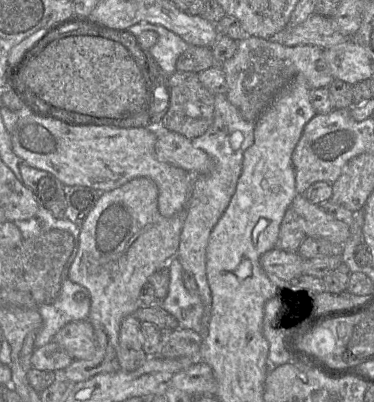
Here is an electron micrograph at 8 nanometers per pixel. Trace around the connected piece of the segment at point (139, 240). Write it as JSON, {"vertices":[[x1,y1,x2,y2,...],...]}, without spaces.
{"vertices":[[146,177,132,179,119,188,101,194,80,226,78,252,68,272,72,282,84,286,89,291,91,304,88,321,94,327,96,349,90,359,73,360,62,372,57,372,62,378,75,384,99,373,114,373,120,370,117,346,121,322,139,308,139,295,149,277,176,256,186,216,186,208,172,217,162,216,158,210,158,187]]}

